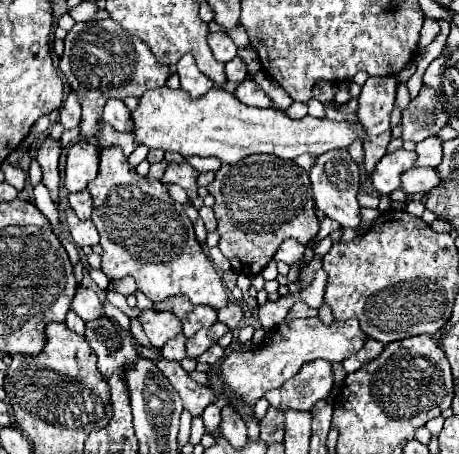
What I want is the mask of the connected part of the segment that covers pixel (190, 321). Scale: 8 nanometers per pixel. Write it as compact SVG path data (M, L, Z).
M184 296L170 298L170 300L166 300L162 304L156 304L156 306L160 310L170 308L180 318L186 338L194 336L200 328L210 328L218 320L218 314L216 314L214 308L210 308L210 306L192 306L188 302L188 298L184 298Z

